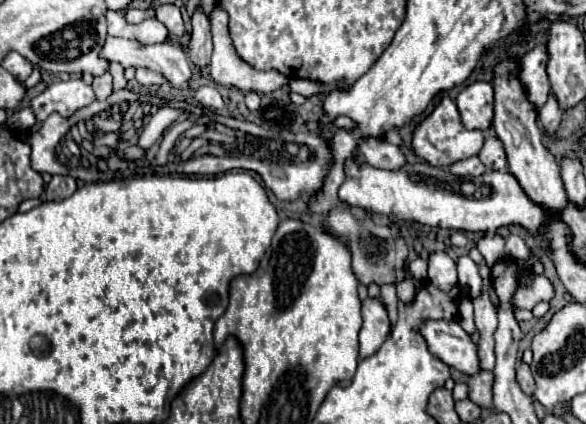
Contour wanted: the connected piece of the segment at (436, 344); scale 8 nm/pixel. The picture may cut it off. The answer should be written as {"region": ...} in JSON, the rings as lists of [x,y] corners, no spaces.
{"region":[[[425,320],[419,326],[429,352],[443,360],[447,366],[461,370],[463,374],[479,372],[479,358],[469,334],[457,324],[457,320]]]}

